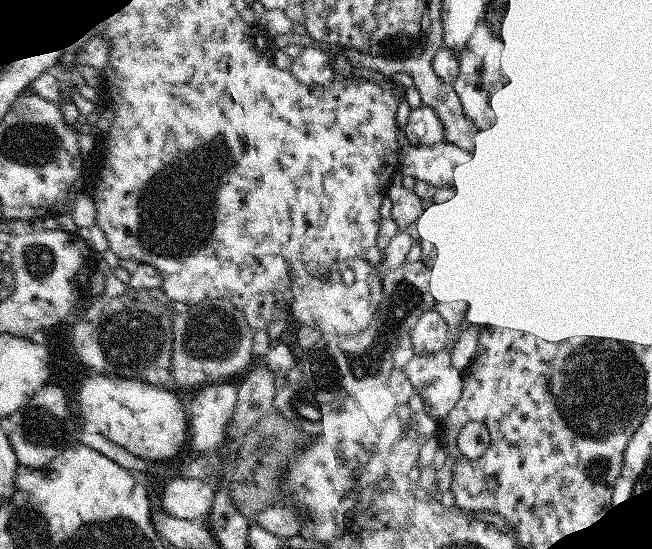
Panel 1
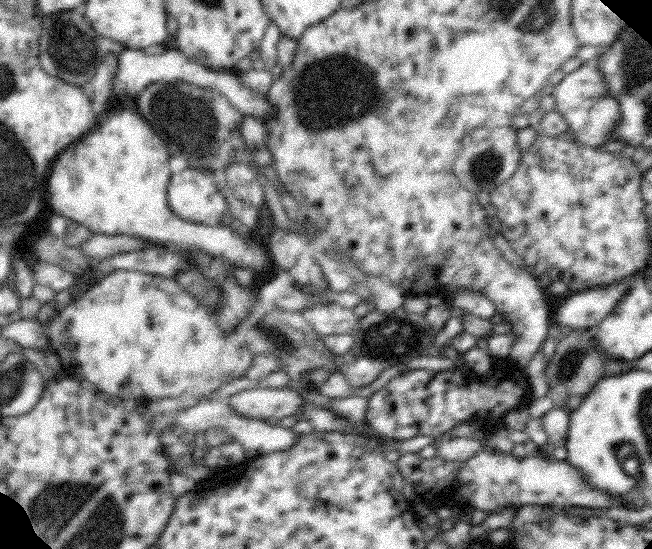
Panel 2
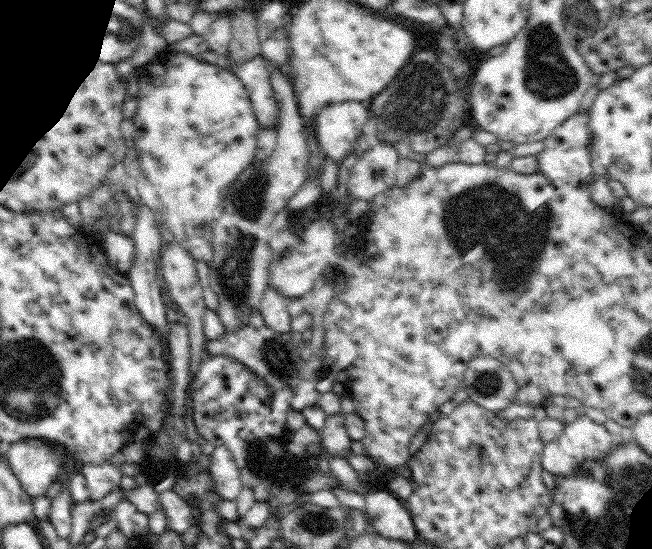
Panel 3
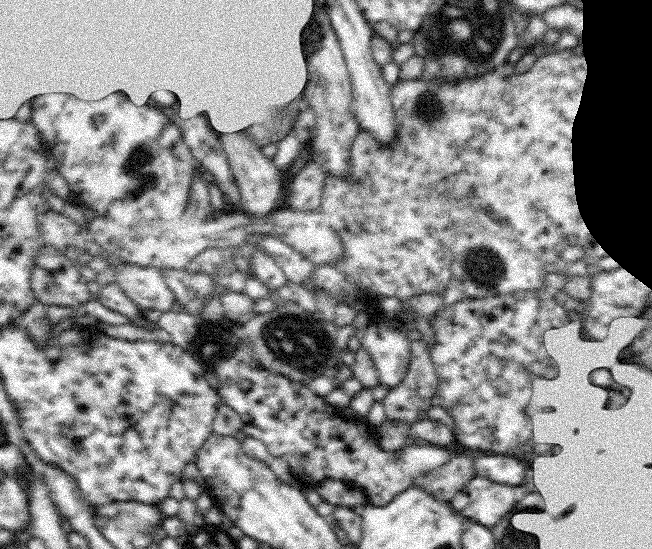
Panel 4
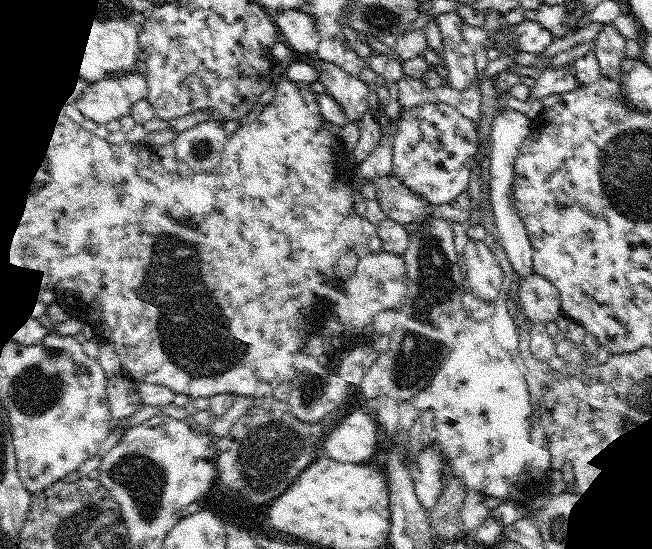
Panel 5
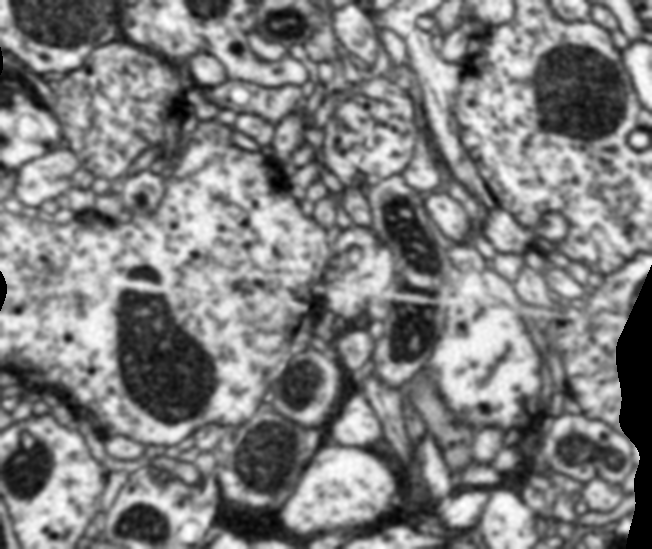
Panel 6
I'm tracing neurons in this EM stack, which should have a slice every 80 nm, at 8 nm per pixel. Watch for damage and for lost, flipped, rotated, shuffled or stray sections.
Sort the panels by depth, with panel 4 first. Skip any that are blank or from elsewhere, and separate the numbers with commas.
4, 2, 3, 5, 6, 1

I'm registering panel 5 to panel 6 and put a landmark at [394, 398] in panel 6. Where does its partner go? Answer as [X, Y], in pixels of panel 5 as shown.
[404, 429]

